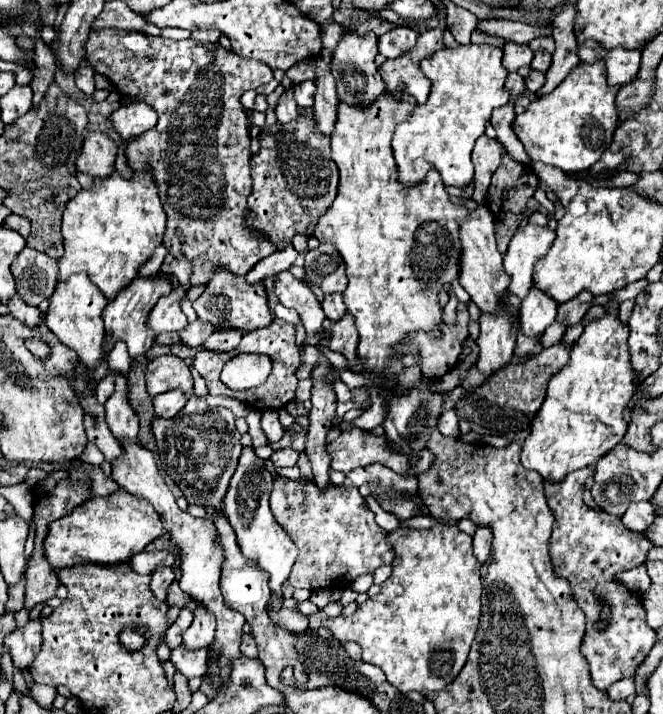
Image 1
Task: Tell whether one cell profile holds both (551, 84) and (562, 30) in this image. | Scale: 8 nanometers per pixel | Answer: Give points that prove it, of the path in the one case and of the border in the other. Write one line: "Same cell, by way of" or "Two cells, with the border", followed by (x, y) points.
Same cell, by way of (558, 57)

